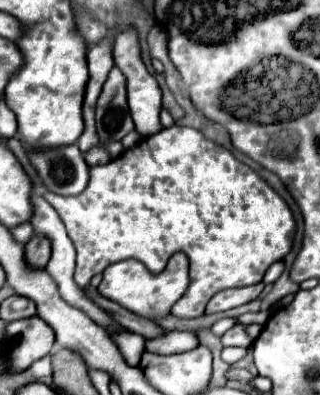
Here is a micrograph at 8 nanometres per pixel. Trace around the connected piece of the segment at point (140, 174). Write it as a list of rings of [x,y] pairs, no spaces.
[[[172,125],[170,129],[162,129],[140,139],[110,163],[92,167],[88,187],[80,195],[62,197],[46,191],[42,197],[56,209],[76,247],[74,281],[80,287],[86,287],[96,273],[102,273],[118,259],[134,257],[142,261],[150,273],[160,273],[176,251],[186,253],[190,259],[190,285],[172,307],[172,315],[186,319],[200,317],[206,303],[226,287],[260,283],[266,269],[290,251],[294,239],[292,211],[282,197],[228,149],[206,139],[192,127]]]

